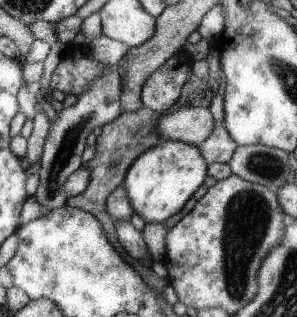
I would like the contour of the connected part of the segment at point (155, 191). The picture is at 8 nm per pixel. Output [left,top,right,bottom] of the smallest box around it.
[124,140,206,223]

